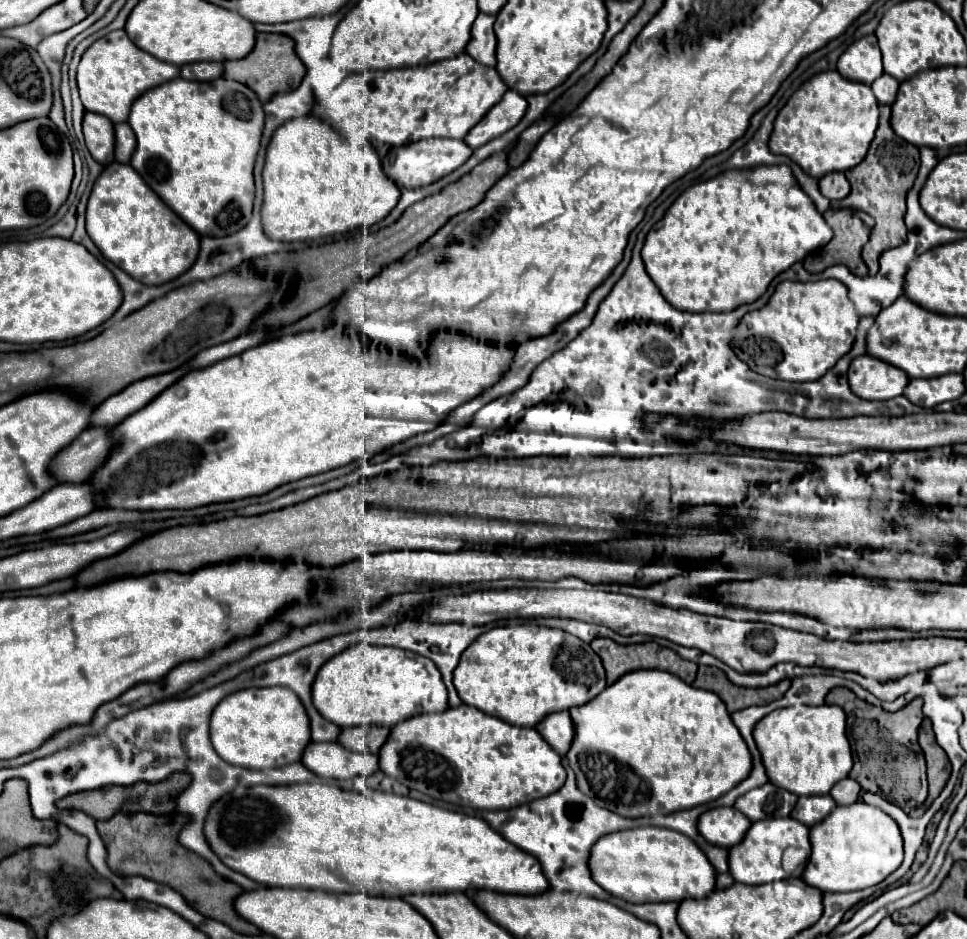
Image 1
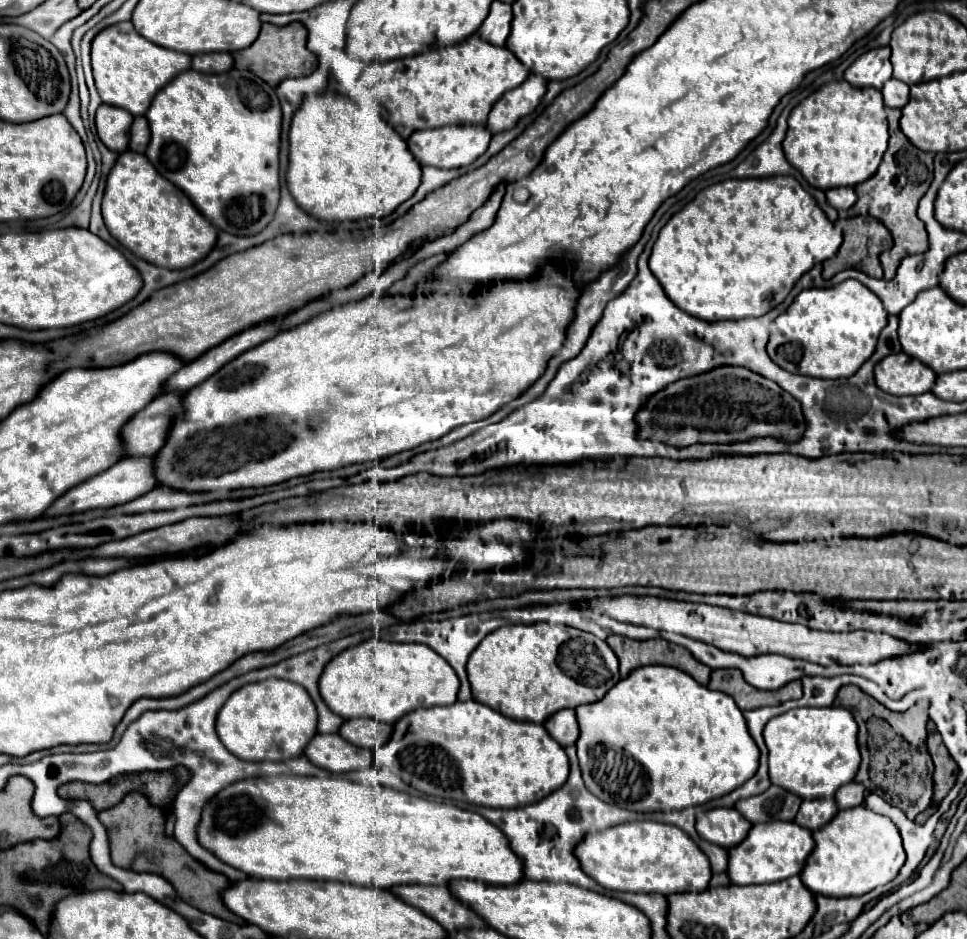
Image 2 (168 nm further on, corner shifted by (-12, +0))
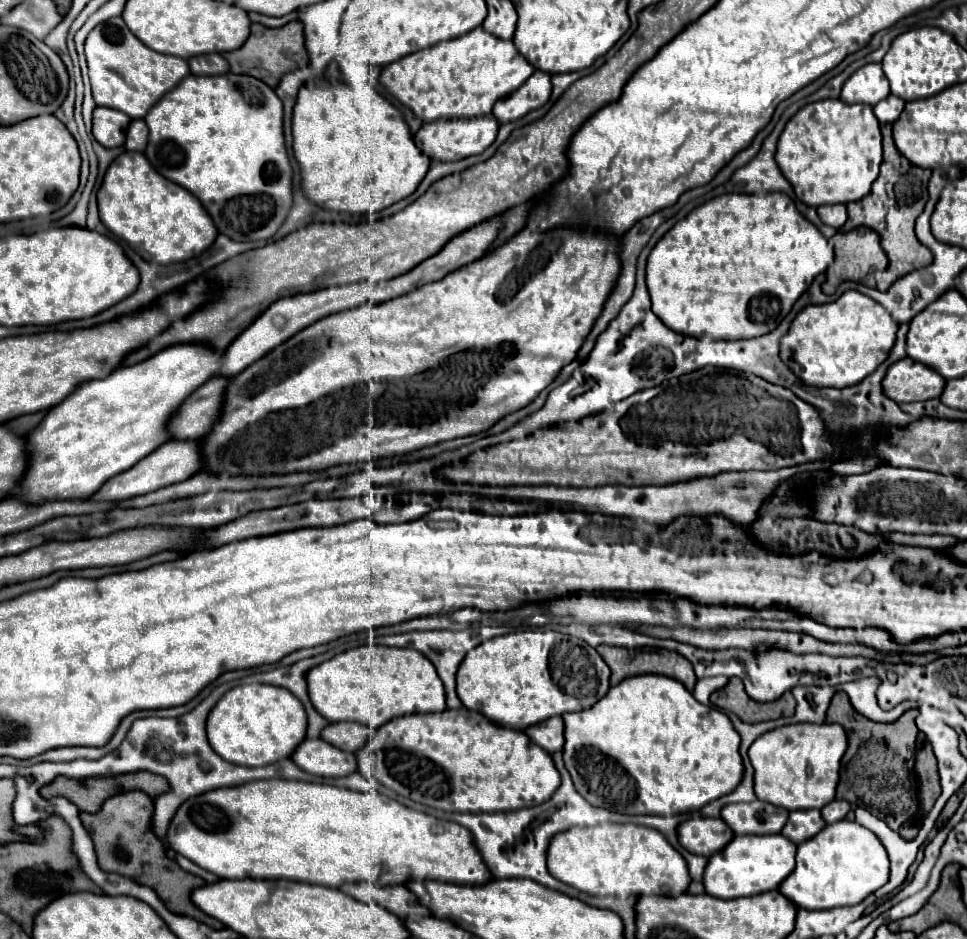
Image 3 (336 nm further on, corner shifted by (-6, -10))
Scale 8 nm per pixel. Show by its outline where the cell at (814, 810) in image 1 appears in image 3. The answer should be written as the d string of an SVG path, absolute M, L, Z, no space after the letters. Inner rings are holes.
M808 809L808 811L792 811L788 817L788 823L784 825L782 833L796 845L812 839L816 833L824 829L824 819L818 809Z

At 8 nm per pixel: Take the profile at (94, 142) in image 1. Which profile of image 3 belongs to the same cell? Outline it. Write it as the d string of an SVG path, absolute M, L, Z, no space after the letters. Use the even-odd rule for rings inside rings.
M96 107L92 135L102 147L108 147L108 149L122 147L126 139L128 123L130 123L130 117L124 115L122 111L108 109L108 107Z

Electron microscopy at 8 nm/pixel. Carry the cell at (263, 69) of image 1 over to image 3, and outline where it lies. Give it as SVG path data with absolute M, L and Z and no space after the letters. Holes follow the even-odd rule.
M292 21L292 23L288 23L284 27L278 27L278 29L268 29L264 25L254 23L248 41L238 51L226 53L224 57L230 63L230 71L232 73L236 73L236 75L242 73L242 75L256 77L256 79L264 81L268 87L276 89L276 85L280 83L284 73L296 71L296 69L300 69L300 67L304 67L308 63L306 49L304 49L302 23Z

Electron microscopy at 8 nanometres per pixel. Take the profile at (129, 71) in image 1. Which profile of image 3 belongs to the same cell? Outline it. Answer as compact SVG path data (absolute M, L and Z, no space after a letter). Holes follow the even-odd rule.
M114 17L94 27L86 39L84 51L96 105L124 111L130 119L144 119L148 109L190 73L186 59L156 53L140 43L140 39L130 33L122 17Z

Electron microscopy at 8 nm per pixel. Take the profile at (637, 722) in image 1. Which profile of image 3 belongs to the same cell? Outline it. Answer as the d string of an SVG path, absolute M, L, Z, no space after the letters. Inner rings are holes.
M636 675L636 677L628 677L622 683L618 683L616 687L610 687L608 695L604 699L600 699L600 703L592 705L588 711L580 711L580 713L568 713L562 715L564 723L566 723L566 745L564 745L564 765L572 775L574 787L576 791L580 791L580 795L584 795L584 799L588 799L588 803L592 803L594 807L602 807L608 811L616 811L616 813L624 813L624 815L678 815L678 813L694 813L700 811L704 805L708 805L714 799L720 799L728 793L732 793L740 781L744 779L744 765L742 765L742 757L740 757L740 735L736 735L736 729L732 727L732 721L728 719L726 713L702 705L698 703L692 693L688 693L684 689L684 685L676 679L670 679L664 675Z

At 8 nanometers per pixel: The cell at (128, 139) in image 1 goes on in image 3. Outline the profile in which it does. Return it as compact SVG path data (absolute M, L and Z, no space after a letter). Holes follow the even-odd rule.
M136 119L130 123L128 127L128 135L126 135L126 151L144 151L146 149L146 141L148 141L148 127L142 119Z

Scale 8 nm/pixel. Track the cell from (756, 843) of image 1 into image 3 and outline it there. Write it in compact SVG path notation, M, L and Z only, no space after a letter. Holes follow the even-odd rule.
M782 833L776 835L736 835L724 851L718 851L708 859L704 871L704 887L708 895L720 899L736 899L758 895L764 891L778 889L780 883L796 867L796 845Z

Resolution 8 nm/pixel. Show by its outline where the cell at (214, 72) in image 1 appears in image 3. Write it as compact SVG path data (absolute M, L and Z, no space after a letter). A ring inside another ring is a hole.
M218 53L196 55L188 59L192 75L224 75L228 73L228 61Z

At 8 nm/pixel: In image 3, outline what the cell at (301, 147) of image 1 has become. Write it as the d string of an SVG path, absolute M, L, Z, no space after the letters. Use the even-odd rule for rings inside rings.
M316 79L306 83L296 99L292 117L292 149L300 165L300 187L310 203L340 213L378 213L412 195L428 173L430 159L418 151L400 111L374 87L352 89L344 83Z

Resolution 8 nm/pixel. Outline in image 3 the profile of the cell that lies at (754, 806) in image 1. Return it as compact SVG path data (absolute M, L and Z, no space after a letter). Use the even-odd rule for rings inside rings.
M764 801L732 803L722 809L722 819L728 823L728 827L732 827L736 835L780 833L788 821L788 815L790 813L786 809Z

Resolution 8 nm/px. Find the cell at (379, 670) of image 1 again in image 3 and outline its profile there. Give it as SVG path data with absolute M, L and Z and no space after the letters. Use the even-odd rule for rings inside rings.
M362 645L344 651L308 673L310 701L330 723L358 721L378 729L394 717L410 713L434 713L446 709L444 685L436 669L414 649Z

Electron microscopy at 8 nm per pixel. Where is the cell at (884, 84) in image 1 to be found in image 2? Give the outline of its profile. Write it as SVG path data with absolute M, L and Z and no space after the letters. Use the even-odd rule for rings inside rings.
M890 79L882 87L882 95L884 95L884 105L886 107L902 109L908 103L908 87L898 79Z

